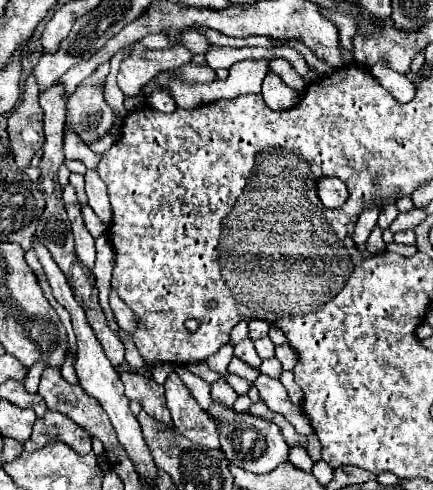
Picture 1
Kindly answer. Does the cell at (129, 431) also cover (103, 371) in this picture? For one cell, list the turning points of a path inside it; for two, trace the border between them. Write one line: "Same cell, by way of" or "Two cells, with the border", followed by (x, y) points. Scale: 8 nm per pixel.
Same cell, by way of (113, 400)

